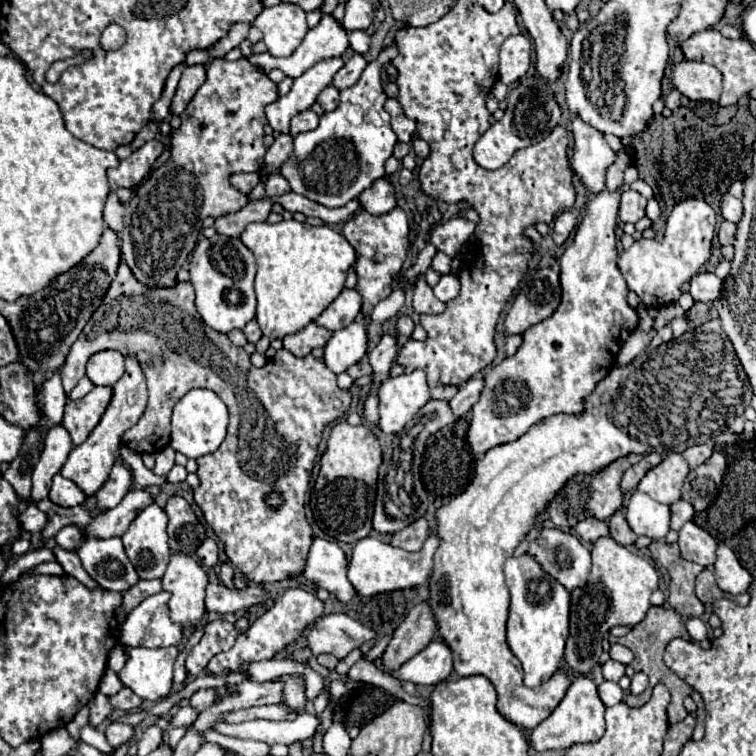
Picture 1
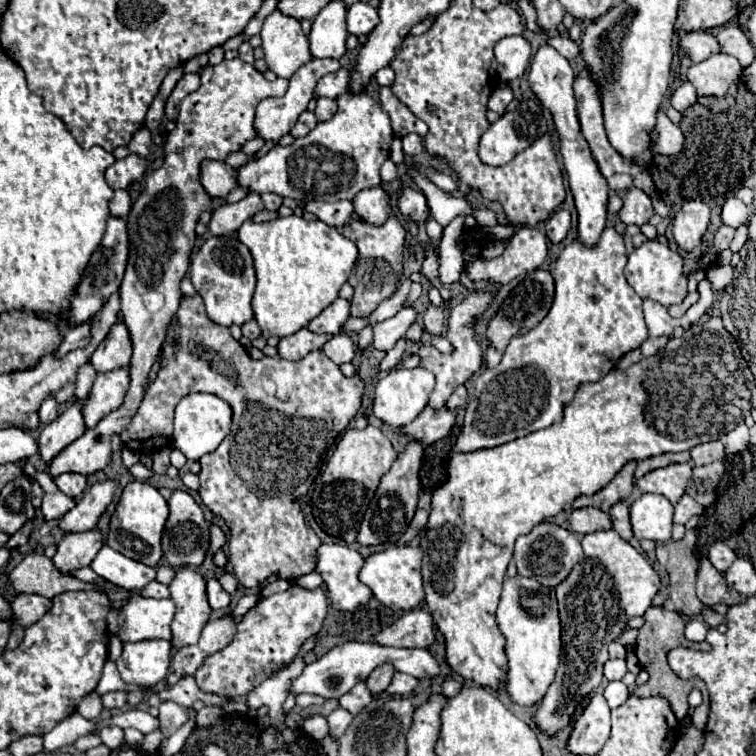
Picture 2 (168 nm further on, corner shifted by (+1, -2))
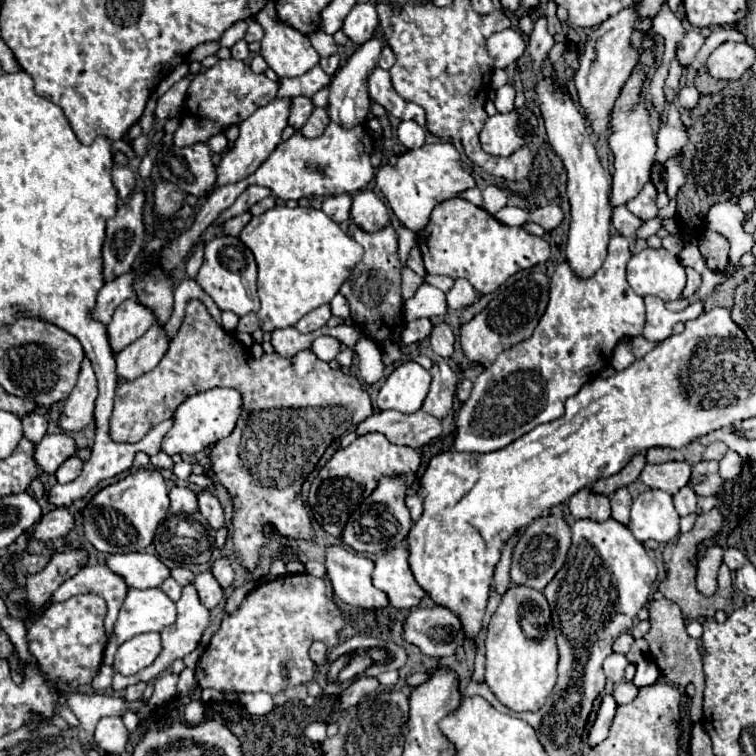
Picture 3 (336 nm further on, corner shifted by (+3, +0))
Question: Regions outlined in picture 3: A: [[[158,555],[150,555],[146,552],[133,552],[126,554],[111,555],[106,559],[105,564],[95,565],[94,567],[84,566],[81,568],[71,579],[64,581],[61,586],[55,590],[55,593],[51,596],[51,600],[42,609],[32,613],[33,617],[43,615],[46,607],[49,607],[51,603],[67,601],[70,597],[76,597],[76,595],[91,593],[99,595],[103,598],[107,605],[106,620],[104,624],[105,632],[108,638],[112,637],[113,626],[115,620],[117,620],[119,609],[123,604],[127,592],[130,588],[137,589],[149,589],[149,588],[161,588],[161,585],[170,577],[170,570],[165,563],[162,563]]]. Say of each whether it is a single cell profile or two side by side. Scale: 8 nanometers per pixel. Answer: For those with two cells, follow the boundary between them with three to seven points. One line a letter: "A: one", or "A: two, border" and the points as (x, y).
A: two, border (106, 563), (119, 574), (130, 587)

